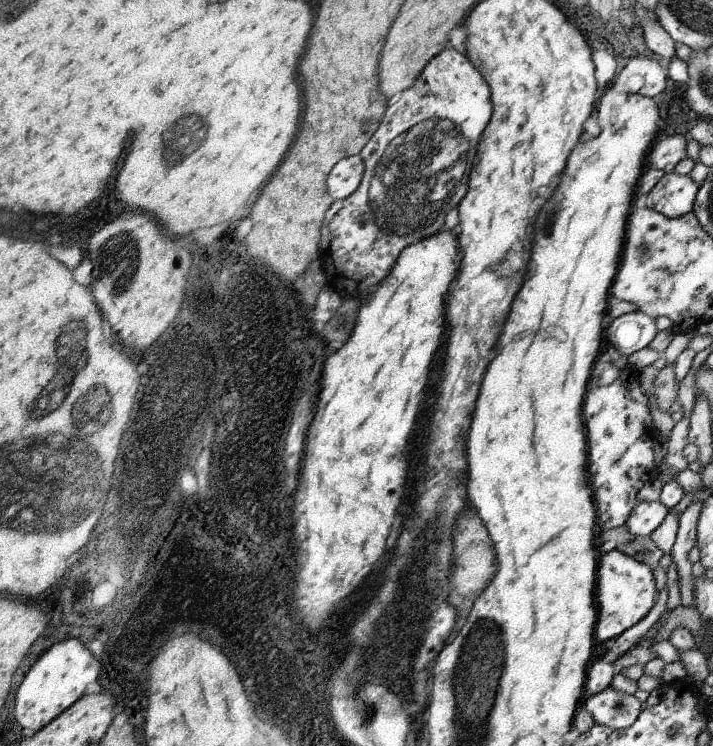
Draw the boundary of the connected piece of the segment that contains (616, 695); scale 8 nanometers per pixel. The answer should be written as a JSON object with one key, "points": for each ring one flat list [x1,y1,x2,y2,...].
{"points":[[611,686,585,700,583,706,595,724,613,730,627,730,641,714,641,704,635,696,613,690]]}

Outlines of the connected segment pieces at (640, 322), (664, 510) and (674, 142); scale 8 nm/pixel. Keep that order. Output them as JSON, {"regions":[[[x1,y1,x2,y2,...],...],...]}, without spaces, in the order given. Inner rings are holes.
{"regions":[[[635,310,609,322,611,322,607,328,609,346,615,348,621,356,637,354,639,350,647,348,657,336,655,318,651,318,645,312]],[[659,500,657,502,641,502,639,506,633,508,629,514,625,526,633,536,647,538,669,514,669,508,663,506]],[[673,134,673,136,659,140,659,144,655,144,655,150,651,150,651,154,647,158,649,168,665,170,665,174,671,174,675,170,677,162,681,162,687,156,685,142,687,142,687,138,683,134]]]}

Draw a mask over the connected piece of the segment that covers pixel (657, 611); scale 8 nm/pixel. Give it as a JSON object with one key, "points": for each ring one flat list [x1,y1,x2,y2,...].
{"points":[[667,586,665,590,657,592,657,600,653,604,653,608,647,612,645,618,641,618,637,624,633,624,631,628,627,628,625,632,621,632,617,638,615,638,615,652,617,652,617,660,621,656,625,656,631,648,637,646,637,642,651,630,651,626,661,620,661,614,667,610]]}

